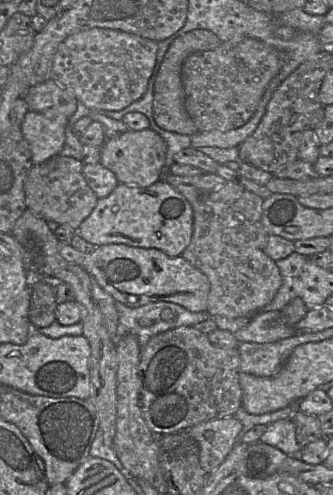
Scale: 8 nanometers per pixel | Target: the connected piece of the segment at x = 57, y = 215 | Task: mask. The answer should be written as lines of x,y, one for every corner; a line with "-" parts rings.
60,154
33,165
25,179
24,191
27,209
46,221
69,225
76,232
99,199
84,178
82,161

